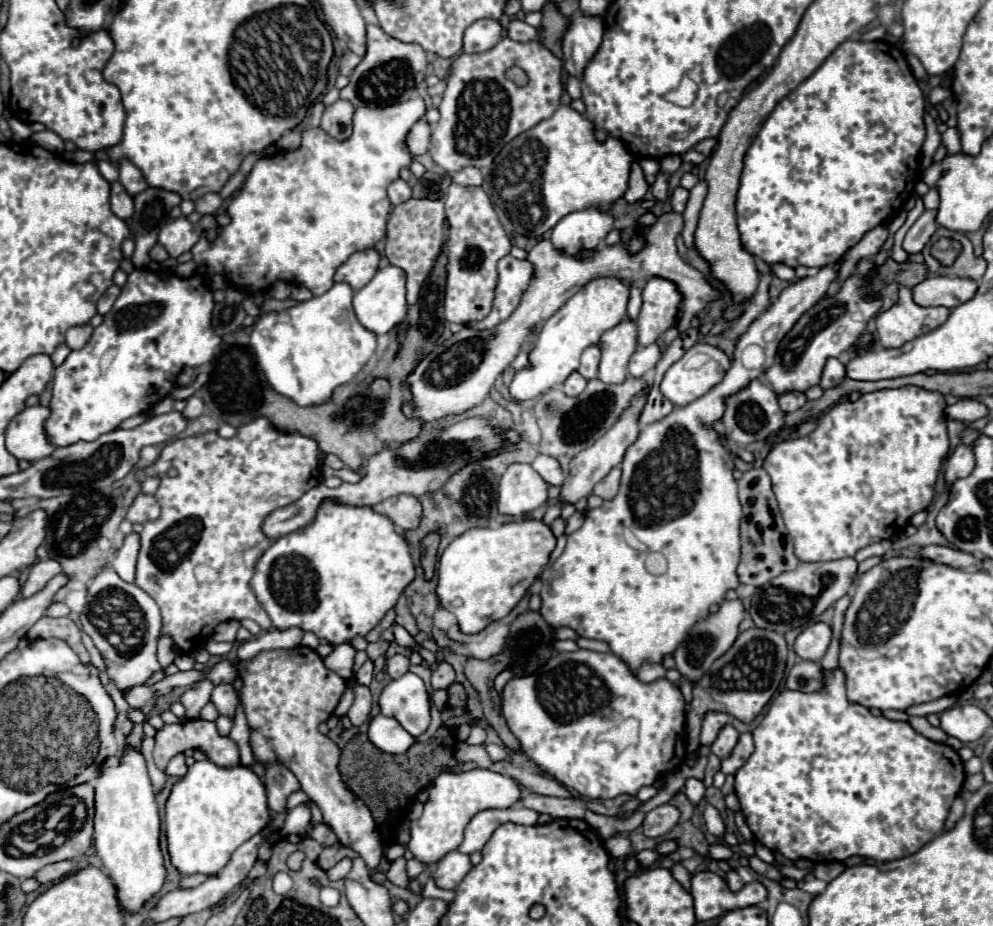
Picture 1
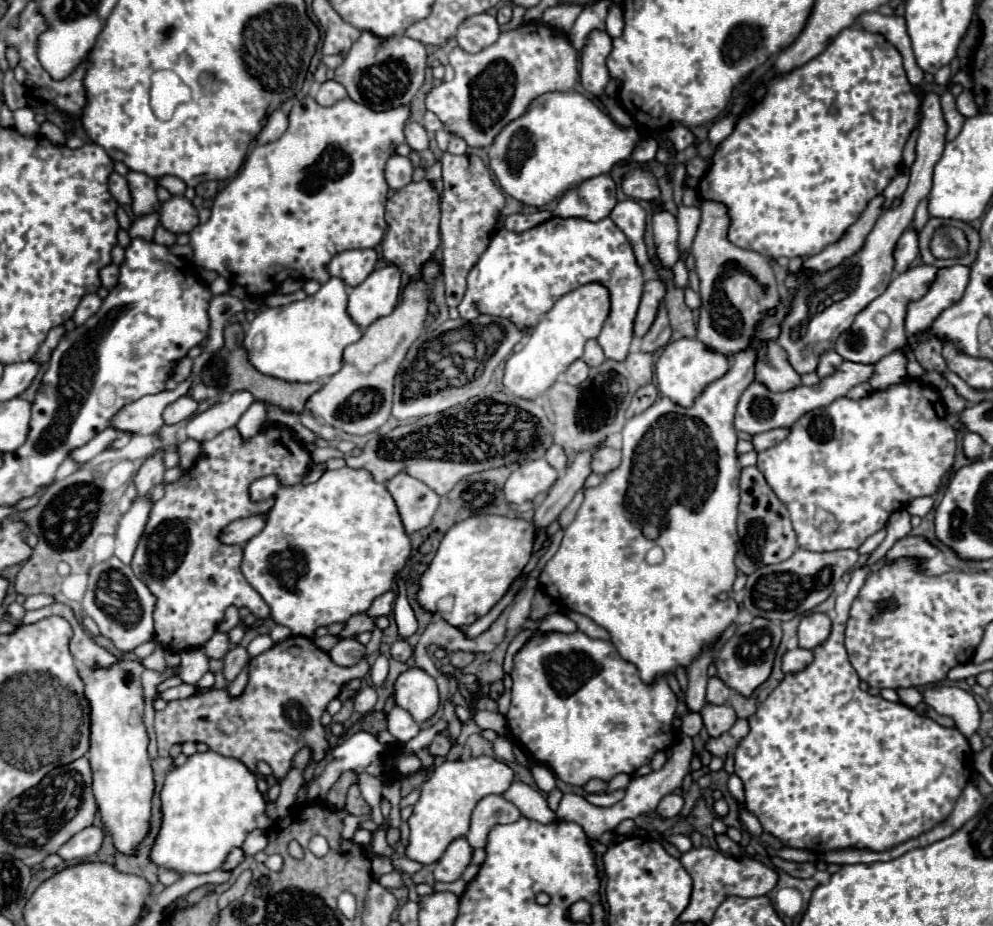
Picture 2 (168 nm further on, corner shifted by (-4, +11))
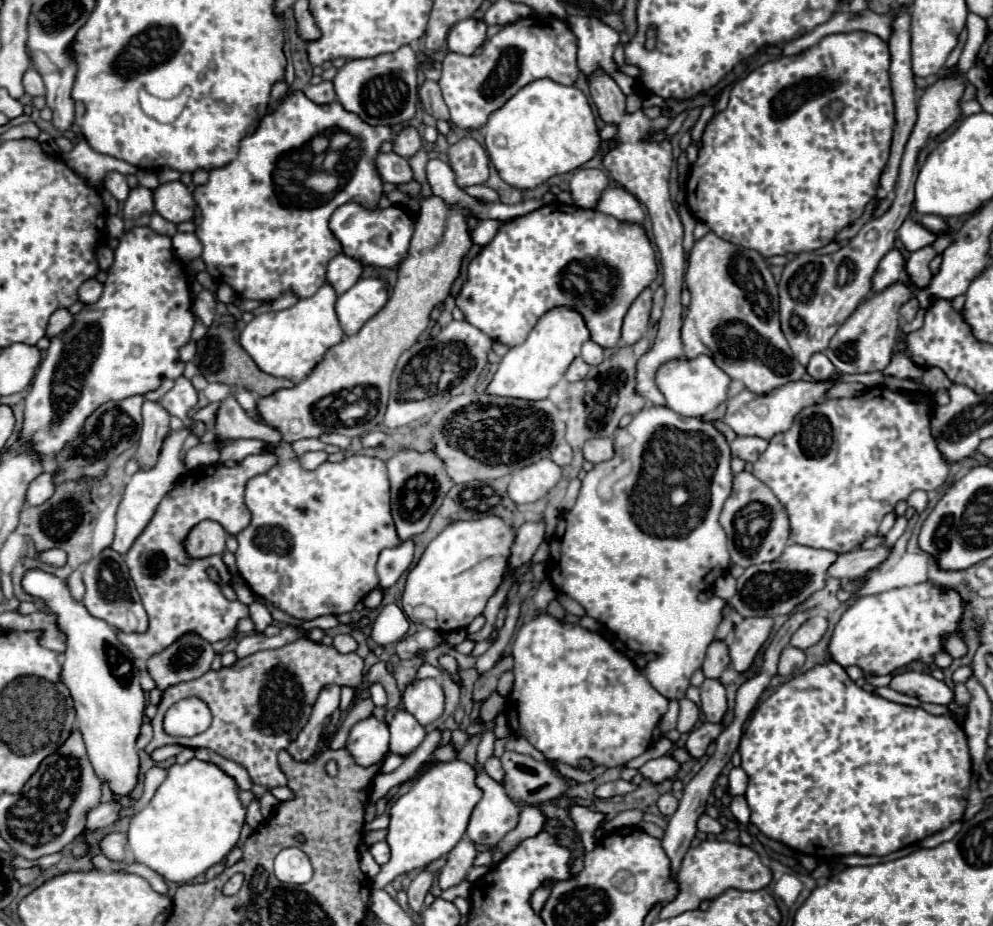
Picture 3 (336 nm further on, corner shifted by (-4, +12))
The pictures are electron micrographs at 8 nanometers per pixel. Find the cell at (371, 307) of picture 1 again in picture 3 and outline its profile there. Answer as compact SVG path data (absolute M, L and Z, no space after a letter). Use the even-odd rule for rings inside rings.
M360 278L348 292L336 300L336 316L346 336L356 334L388 302L386 282L378 278Z

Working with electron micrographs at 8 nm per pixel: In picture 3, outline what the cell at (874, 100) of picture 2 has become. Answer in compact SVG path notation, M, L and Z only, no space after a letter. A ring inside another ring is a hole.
M848 32L848 34L830 34L822 38L820 44L812 46L810 50L804 50L796 56L782 56L778 60L766 62L754 72L748 74L748 78L742 78L736 82L736 86L730 92L730 100L726 110L712 116L712 120L706 124L700 150L696 162L690 166L690 174L686 180L686 204L692 214L704 224L710 226L714 234L720 238L740 244L744 248L752 248L760 252L764 258L778 256L778 254L800 254L800 252L812 252L828 242L834 240L834 236L856 222L862 214L866 204L874 198L880 174L888 162L890 154L890 142L892 142L892 130L896 124L894 118L894 100L890 90L890 78L888 78L888 66L890 66L890 52L888 44L880 40L878 36L870 32Z

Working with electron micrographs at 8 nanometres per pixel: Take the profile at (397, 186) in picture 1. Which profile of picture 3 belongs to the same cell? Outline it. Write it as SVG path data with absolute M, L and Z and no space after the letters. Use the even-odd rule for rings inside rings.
M380 152L376 156L376 168L378 168L378 174L382 176L384 182L392 182L396 186L412 180L412 170L408 166L408 160L394 154L394 152L390 152L390 154Z

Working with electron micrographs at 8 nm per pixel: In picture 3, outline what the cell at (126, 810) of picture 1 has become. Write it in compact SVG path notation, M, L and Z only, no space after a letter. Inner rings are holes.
M30 568L22 576L22 590L40 598L46 612L56 614L58 630L66 636L60 676L74 700L76 726L84 736L88 758L96 774L100 780L108 780L114 794L130 794L138 782L140 762L134 744L144 716L144 692L140 688L140 670L134 664L134 656L122 646L108 622L94 618L82 602L72 598L70 588L62 578L40 568Z

